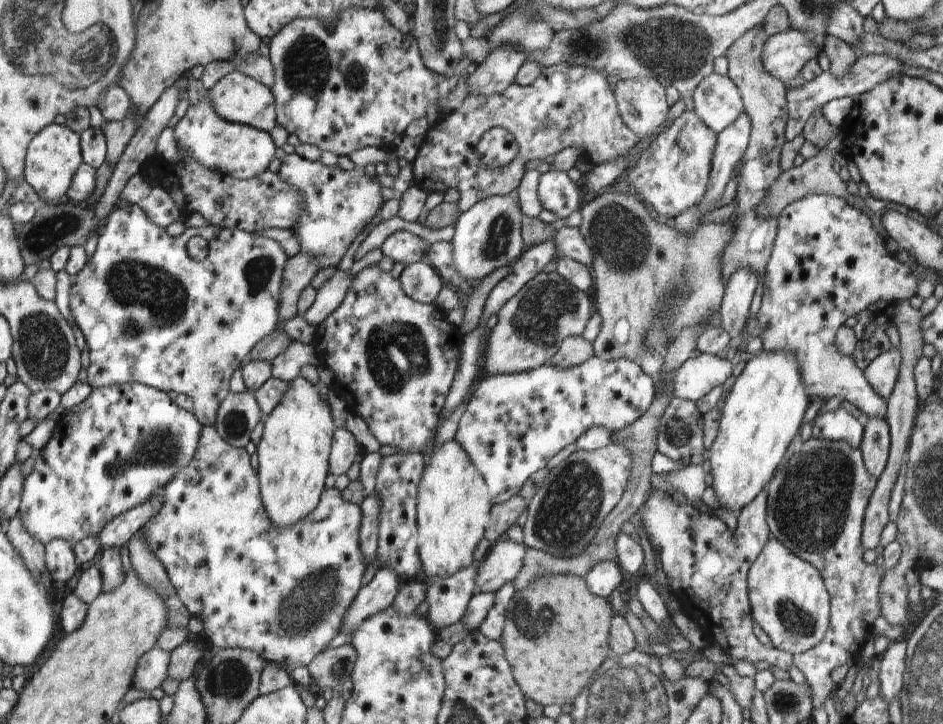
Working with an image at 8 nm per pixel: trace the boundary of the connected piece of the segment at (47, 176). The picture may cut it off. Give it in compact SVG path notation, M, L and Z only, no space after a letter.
M51 124L40 130L30 142L25 156L24 179L32 189L47 202L60 202L72 185L74 174L84 163L84 154L80 154L80 138L66 125Z

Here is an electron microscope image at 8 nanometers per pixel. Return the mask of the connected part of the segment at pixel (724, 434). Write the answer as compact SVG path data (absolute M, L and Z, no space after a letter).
M762 351L747 362L738 376L732 390L726 393L721 411L719 430L709 449L712 467L712 488L716 492L720 508L726 508L738 515L772 481L774 472L784 458L790 443L799 430L806 430L802 420L812 399L805 394L796 358L791 353L770 353Z

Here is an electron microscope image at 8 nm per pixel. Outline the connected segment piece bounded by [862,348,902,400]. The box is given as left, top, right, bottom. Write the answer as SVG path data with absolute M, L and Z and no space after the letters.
M892 348L872 360L870 366L862 372L864 372L868 384L878 392L878 396L882 396L886 400L892 396L896 382L898 382L901 364L902 354L898 349Z

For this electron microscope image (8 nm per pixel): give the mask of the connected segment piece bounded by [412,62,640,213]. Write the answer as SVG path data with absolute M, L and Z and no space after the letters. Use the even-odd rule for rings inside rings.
M566 62L543 68L542 75L530 85L510 84L502 93L474 95L469 93L461 106L453 112L441 114L425 133L418 154L413 161L413 185L428 193L446 193L449 188L458 188L459 210L464 213L474 204L492 196L506 197L519 188L525 174L525 165L531 160L554 159L562 150L573 147L580 151L583 160L592 165L602 165L624 159L639 144L639 137L626 127L620 117L617 103L610 86L601 73L587 67L568 65ZM495 127L505 129L519 144L515 160L504 169L486 169L479 164L475 149L481 137Z

